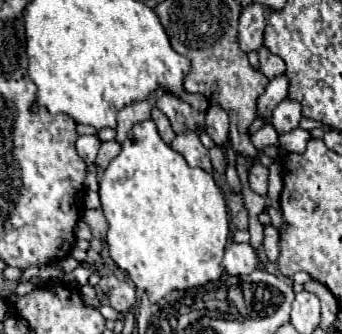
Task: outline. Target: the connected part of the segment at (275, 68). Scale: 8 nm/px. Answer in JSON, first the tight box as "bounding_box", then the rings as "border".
{"bounding_box":[259,46,285,80],"border":[[[261,46],[259,48],[259,70],[271,80],[273,76],[285,74],[285,62],[277,54],[273,54],[265,46]]]}

